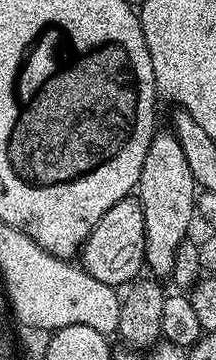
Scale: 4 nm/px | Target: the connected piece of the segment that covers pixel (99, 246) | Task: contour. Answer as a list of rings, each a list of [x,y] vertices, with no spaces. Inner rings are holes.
[[[137,196],[122,198],[112,204],[112,208],[104,212],[104,216],[100,216],[96,228],[92,228],[92,232],[86,237],[86,243],[80,251],[80,265],[88,272],[88,276],[96,276],[96,280],[104,284],[122,288],[141,275],[138,273],[141,270],[143,272],[145,261],[144,208]]]

